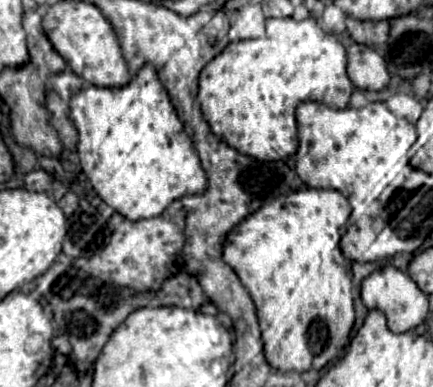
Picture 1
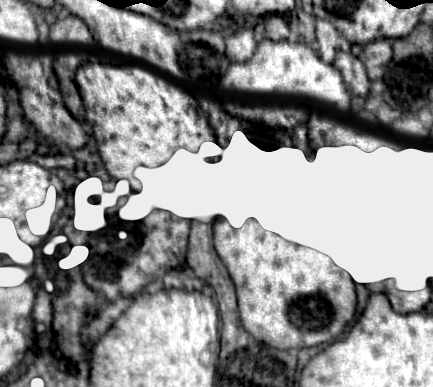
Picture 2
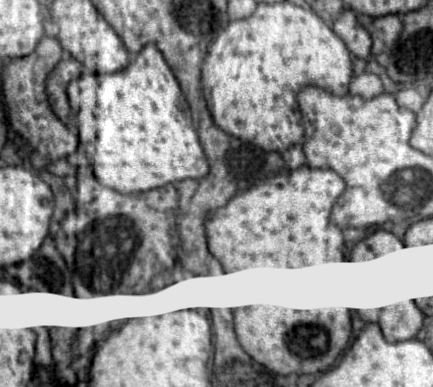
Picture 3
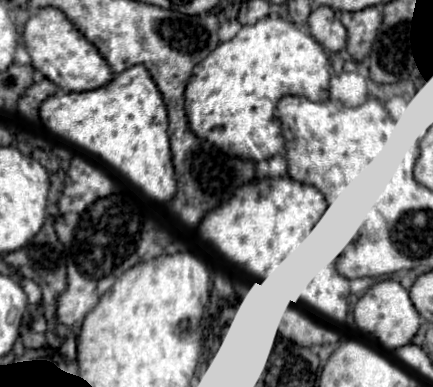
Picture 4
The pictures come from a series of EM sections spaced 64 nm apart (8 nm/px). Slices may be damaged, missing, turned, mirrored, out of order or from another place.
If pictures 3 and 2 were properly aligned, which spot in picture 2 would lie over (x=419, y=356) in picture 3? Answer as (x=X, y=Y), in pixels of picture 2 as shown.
(x=428, y=328)

